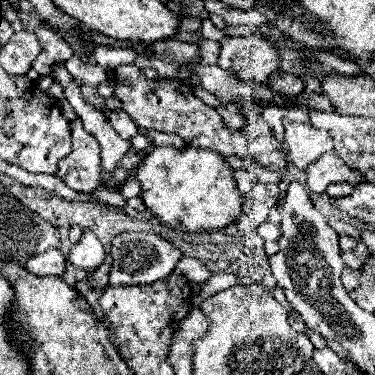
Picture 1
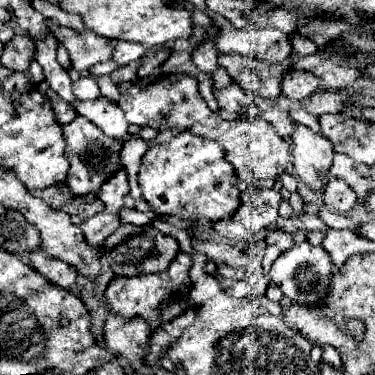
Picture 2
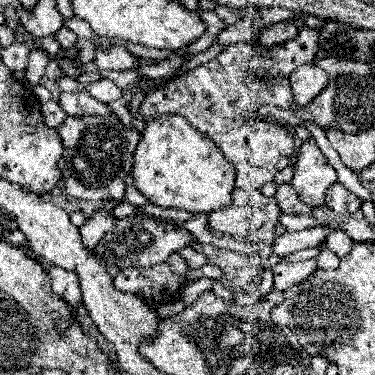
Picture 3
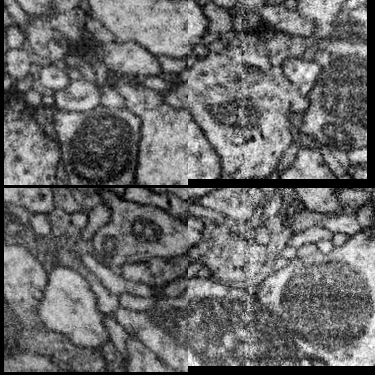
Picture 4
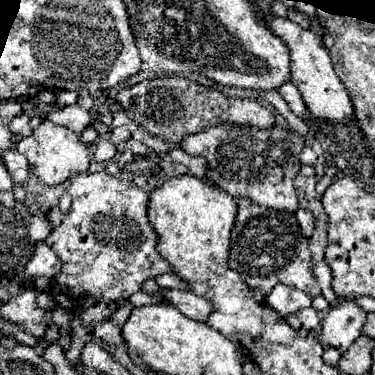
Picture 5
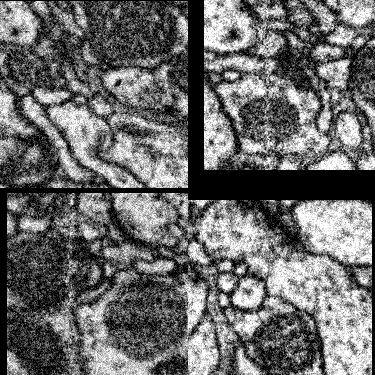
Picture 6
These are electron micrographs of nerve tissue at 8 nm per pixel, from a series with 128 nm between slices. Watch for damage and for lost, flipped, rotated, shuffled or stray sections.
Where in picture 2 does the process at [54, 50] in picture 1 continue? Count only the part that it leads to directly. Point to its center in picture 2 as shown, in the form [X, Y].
[27, 18]

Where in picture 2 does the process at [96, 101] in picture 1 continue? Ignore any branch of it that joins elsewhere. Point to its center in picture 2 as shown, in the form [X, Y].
[86, 89]

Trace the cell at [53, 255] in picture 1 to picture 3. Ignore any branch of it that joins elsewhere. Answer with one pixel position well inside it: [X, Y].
[65, 284]

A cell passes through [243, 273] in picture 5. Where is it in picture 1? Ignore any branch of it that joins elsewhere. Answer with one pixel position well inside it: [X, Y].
[81, 170]

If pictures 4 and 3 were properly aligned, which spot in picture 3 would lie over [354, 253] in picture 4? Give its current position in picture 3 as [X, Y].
[354, 263]

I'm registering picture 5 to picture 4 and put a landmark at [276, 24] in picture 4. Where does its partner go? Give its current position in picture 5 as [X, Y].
[62, 321]

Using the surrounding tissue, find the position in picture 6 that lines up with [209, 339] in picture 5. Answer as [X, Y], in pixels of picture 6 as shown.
[322, 242]

